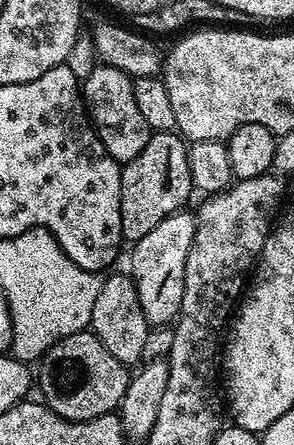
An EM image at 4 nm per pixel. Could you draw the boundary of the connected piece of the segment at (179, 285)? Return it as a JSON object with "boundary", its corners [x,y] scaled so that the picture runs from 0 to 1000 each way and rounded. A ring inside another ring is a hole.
{"boundary":[[[609,474],[571,483],[490,537],[452,544],[442,569],[439,620],[456,627],[463,663],[476,672],[476,690],[500,721],[524,735],[565,735],[602,715],[626,672],[626,609],[639,564],[653,555],[653,537],[673,508],[656,476]]]}

